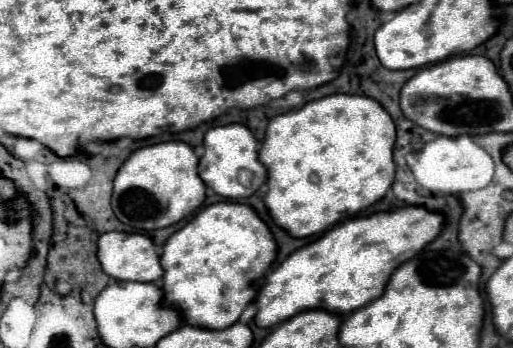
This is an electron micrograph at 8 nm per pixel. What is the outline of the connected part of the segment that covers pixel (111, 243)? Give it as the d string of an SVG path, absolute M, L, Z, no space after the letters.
M106 232L106 234L102 234L98 240L98 260L102 264L102 270L114 280L156 282L164 274L156 246L152 244L152 240L146 234L128 234L128 232Z

